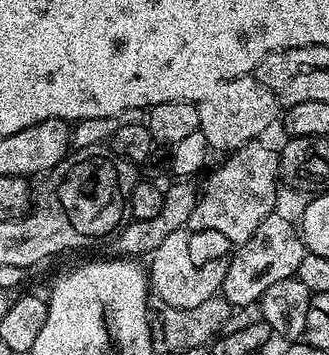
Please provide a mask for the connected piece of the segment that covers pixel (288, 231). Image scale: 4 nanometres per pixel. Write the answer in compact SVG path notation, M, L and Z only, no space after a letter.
M282 212L270 214L249 236L249 240L238 247L235 255L230 255L225 272L221 297L232 308L258 302L265 288L278 284L280 280L298 275L299 265L305 253L302 233Z

